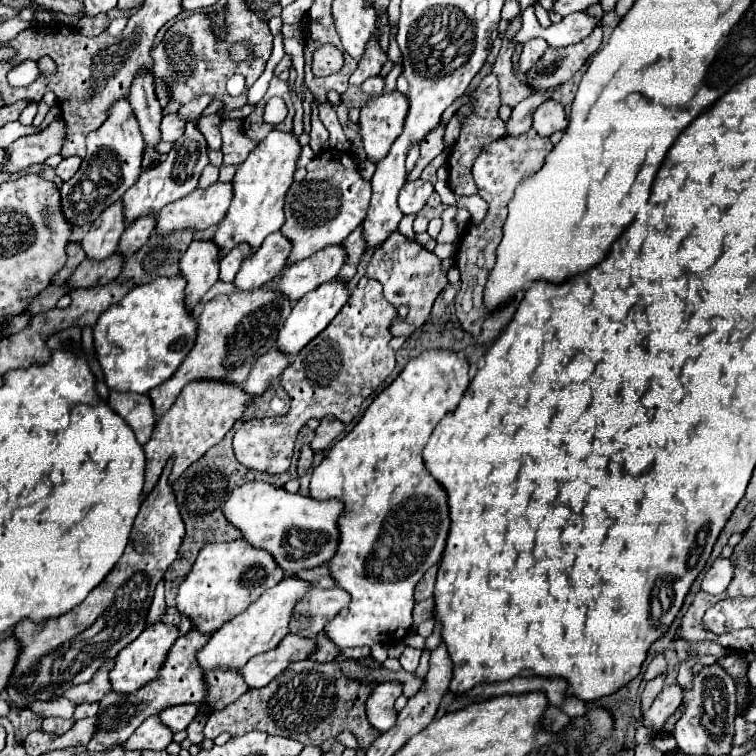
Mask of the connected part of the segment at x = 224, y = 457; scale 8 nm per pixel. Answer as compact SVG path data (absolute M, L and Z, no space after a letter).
M236 421L232 429L225 435L222 441L218 445L214 445L198 463L194 463L192 467L188 467L182 477L178 481L172 483L172 491L176 495L176 503L178 503L178 509L180 509L180 515L182 515L182 521L186 525L186 537L184 537L184 543L180 547L180 553L176 557L176 561L170 565L170 569L166 571L166 581L172 581L176 577L186 577L186 573L190 573L192 565L194 565L194 559L198 555L198 551L206 545L206 543L226 543L226 541L234 541L238 539L238 531L236 529L230 529L230 525L226 525L226 519L222 517L222 505L226 503L226 497L230 495L228 489L236 487L236 485L242 485L244 481L254 481L254 479L260 479L260 481L268 481L272 485L284 485L288 479L298 478L297 462L300 454L300 447L305 444L310 444L310 441L314 439L314 431L310 431L308 427L302 427L300 429L300 435L297 437L295 443L294 454L290 469L286 473L280 473L280 475L266 475L266 473L258 473L258 471L250 471L246 467L242 467L236 457L232 448L232 438L236 430L240 427L242 422Z

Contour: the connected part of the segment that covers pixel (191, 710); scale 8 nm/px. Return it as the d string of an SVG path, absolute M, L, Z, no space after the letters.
M178 705L174 709L164 709L158 717L162 725L166 725L170 731L176 733L176 731L184 731L196 713L198 713L196 705Z

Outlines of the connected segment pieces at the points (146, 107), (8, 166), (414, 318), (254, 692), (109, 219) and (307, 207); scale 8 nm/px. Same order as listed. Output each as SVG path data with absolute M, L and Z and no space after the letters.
M138 73L134 85L130 89L130 107L140 123L140 131L146 141L144 163L142 167L148 169L158 163L160 153L156 145L160 143L160 121L162 121L162 107L154 95L154 79L150 73Z
M56 119L46 129L16 139L6 149L6 163L2 167L4 173L20 173L30 165L44 163L50 155L58 153L58 147L62 147L62 137L66 137L66 131L62 129L62 121Z
M398 231L390 235L390 241L386 241L384 245L380 245L374 251L374 255L368 263L368 269L366 269L366 277L376 279L384 285L384 297L392 305L396 305L396 307L408 305L410 307L410 313L408 313L406 319L396 319L394 321L394 325L392 325L392 335L394 337L398 337L398 335L410 337L412 331L418 329L426 321L434 299L448 285L446 269L440 265L440 259L434 253L420 247L416 241L404 239Z
M304 659L290 663L286 671L270 685L262 689L250 689L226 709L212 713L212 717L206 721L204 737L216 739L224 731L228 731L232 737L240 737L248 731L264 731L270 735L296 739L302 745L320 745L326 739L334 739L340 731L352 731L360 749L368 749L370 741L380 735L366 721L364 701L372 689L374 685L366 689L366 685L354 685L354 681L346 681L346 677L338 673L338 665L334 665L334 661L318 663Z
M116 201L102 213L102 217L98 217L98 221L94 221L90 231L82 239L80 245L86 257L90 261L104 261L106 257L110 257L116 251L118 239L124 229L126 223L122 221L122 203Z
M324 151L306 165L306 171L304 181L290 187L284 203L286 223L280 231L292 243L288 265L308 259L328 245L342 243L364 221L372 193L370 183L360 177L358 165L350 155Z

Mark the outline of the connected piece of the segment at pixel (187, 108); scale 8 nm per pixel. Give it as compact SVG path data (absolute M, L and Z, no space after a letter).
M200 95L198 99L194 99L194 101L186 103L186 105L182 105L180 115L182 115L182 117L186 117L186 119L190 121L190 119L194 119L194 117L202 115L202 111L204 111L212 101L214 101L214 97L212 97L212 95Z

